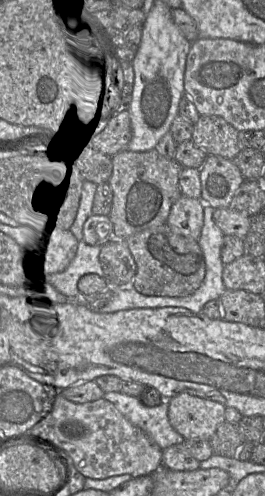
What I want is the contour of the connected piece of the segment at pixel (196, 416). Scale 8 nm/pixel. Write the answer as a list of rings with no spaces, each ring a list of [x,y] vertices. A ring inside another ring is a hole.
[[[180,393],[166,401],[168,401],[169,422],[184,439],[209,440],[217,427],[225,421],[226,407],[220,402],[187,393]]]

